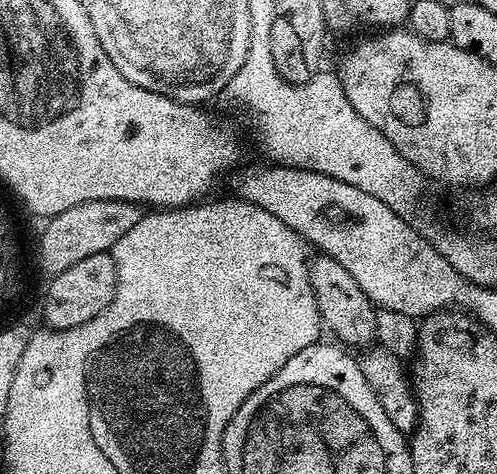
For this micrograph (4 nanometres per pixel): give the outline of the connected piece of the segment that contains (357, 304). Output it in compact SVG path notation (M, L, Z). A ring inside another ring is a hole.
M317 253L308 263L308 275L310 276L310 286L314 288L314 300L318 304L320 321L333 334L331 337L337 343L345 347L360 346L364 348L376 337L376 312L377 307L358 288L354 281L354 276L338 264L338 260L327 258L325 254ZM345 342L345 343L344 343Z

